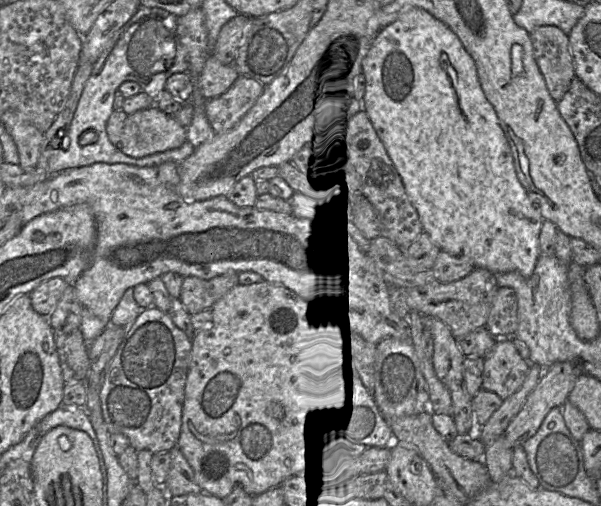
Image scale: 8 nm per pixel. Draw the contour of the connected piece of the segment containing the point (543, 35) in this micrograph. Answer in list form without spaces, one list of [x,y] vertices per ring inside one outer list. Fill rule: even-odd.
[[[545,25],[535,29],[530,39],[550,96],[558,103],[575,77],[569,36],[556,26]]]

